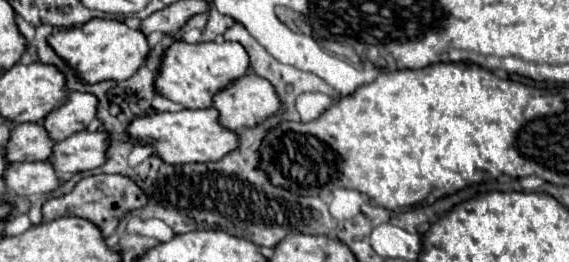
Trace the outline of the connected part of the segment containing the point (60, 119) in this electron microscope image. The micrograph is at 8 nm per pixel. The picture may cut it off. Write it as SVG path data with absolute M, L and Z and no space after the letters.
M70 92L68 102L50 112L42 124L54 140L66 140L74 132L84 130L84 126L96 120L94 112L98 112L98 98L94 94Z

